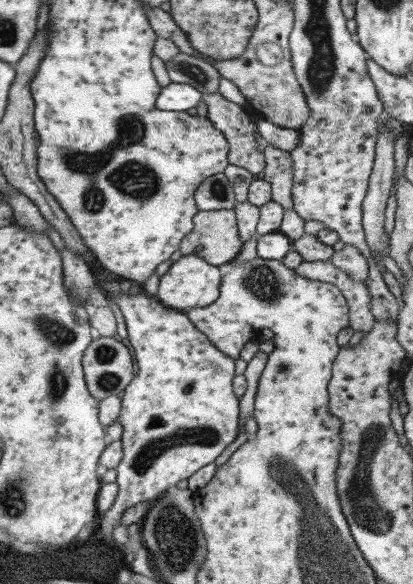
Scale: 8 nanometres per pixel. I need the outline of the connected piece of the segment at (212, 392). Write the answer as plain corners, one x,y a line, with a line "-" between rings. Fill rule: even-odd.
96,271
97,281
118,306
124,318
127,338
134,349
139,367
138,374
126,388
123,408
118,423
123,427
125,456
117,468
119,494
116,503
104,513
101,523
104,539
114,543
112,527
122,524
128,508
151,501
154,503
176,483
190,479
198,469
214,463
224,449
234,443
240,427
241,398
234,393
236,361
214,345
206,334
198,330
186,311
176,310
162,303
157,297
146,294
143,288
137,294
127,294
123,280
112,274

